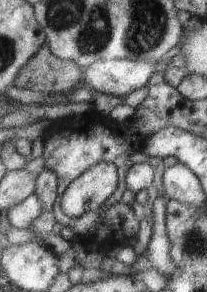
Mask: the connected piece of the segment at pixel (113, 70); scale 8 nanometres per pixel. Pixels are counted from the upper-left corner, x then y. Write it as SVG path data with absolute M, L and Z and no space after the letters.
M113 59L94 62L83 72L91 89L123 98L133 90L147 87L155 70L157 61Z

